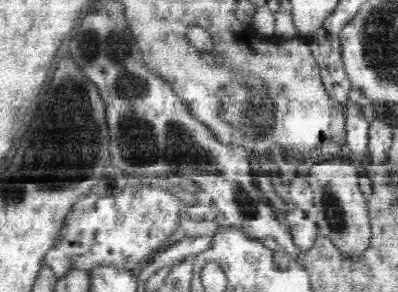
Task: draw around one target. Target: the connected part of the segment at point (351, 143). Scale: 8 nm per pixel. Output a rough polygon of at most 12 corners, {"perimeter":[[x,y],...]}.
{"perimeter":[[345,103],[348,157],[367,161],[369,122],[359,105]]}

